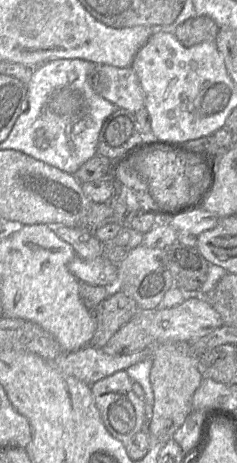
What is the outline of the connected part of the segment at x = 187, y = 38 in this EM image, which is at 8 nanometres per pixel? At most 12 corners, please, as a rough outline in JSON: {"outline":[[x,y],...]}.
{"outline":[[208,16],[180,24],[174,35],[185,47],[215,42],[219,26]]}

